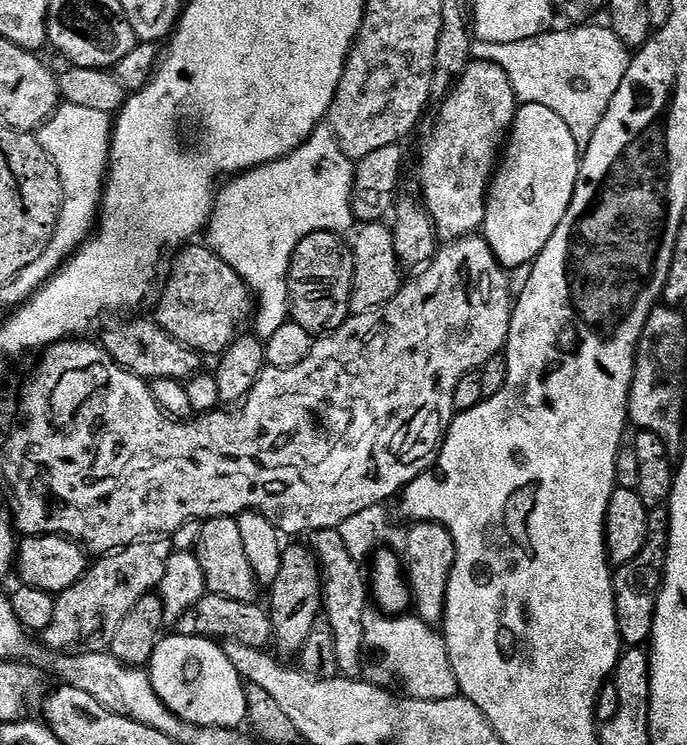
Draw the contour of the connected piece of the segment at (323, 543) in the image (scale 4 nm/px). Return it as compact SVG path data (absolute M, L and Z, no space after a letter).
M327 528L311 537L310 547L320 564L322 581L322 616L334 630L334 654L338 654L338 672L344 678L356 678L365 671L366 649L362 618L370 610L370 584L361 561L351 557L351 552L342 542L339 528Z

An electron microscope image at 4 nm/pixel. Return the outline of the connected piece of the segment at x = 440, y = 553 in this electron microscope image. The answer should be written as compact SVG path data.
M421 520L409 528L412 529L404 540L402 560L406 565L408 587L412 590L414 612L421 620L436 626L444 619L446 590L456 561L456 543L452 531L444 524L437 524L435 520Z

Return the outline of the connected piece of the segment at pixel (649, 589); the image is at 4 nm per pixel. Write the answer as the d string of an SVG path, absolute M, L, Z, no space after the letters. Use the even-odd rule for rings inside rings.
M661 506L649 511L648 531L648 544L642 550L642 554L638 554L638 558L630 562L619 565L612 578L620 639L628 646L644 646L652 639L656 603L660 588L664 585L664 563L668 553L667 507Z

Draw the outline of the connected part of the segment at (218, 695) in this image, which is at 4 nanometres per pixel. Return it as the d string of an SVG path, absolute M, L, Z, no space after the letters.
M168 635L160 639L152 659L146 665L152 682L164 682L164 692L194 692L194 708L248 710L245 681L241 680L238 670L234 670L230 658L215 639L207 636Z

